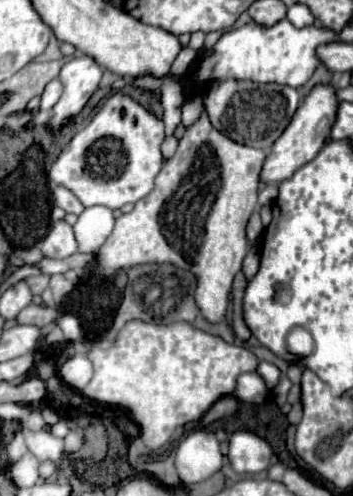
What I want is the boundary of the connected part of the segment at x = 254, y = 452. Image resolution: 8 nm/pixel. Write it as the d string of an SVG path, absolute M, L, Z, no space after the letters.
M235 431L229 437L229 463L237 473L259 473L269 467L271 447L249 431Z

